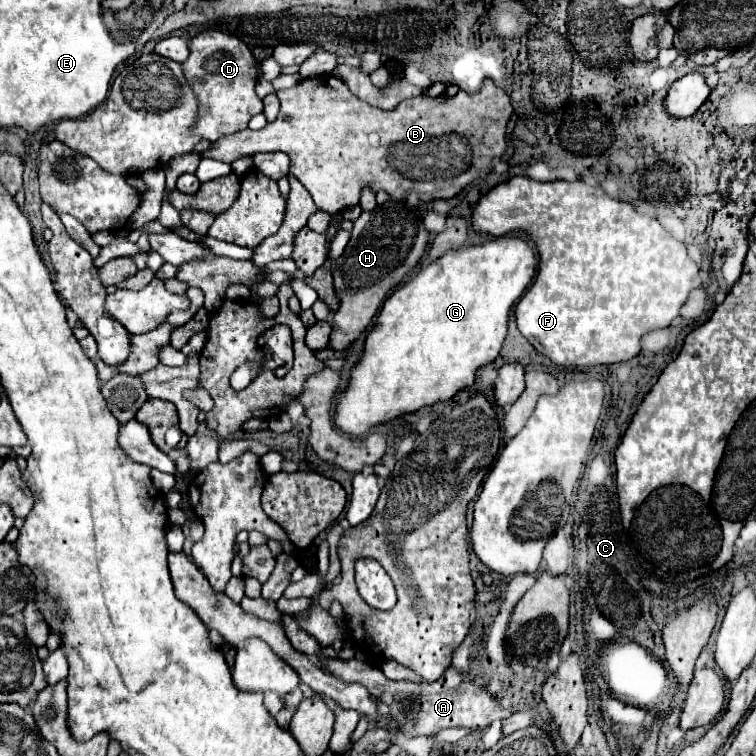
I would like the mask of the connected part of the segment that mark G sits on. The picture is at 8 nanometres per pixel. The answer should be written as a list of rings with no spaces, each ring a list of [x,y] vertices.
[[[512,234],[492,238],[480,246],[450,250],[422,268],[410,282],[398,286],[384,302],[372,332],[366,336],[364,352],[350,370],[346,390],[336,394],[334,424],[338,430],[350,436],[362,436],[380,424],[434,406],[436,402],[446,402],[454,398],[456,392],[470,388],[476,380],[476,370],[498,356],[506,338],[510,308],[534,278],[536,264],[538,258],[530,242]]]

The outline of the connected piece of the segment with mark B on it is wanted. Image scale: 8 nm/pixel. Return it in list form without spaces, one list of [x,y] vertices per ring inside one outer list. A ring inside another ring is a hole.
[[[336,76],[302,80],[288,90],[276,92],[276,96],[280,96],[280,112],[274,122],[256,132],[242,130],[240,134],[218,138],[200,156],[232,164],[236,158],[252,156],[256,152],[286,152],[290,156],[290,174],[310,190],[316,206],[328,214],[338,214],[346,206],[356,206],[364,188],[374,192],[384,190],[396,200],[410,192],[418,194],[424,202],[452,198],[476,180],[480,172],[490,172],[492,158],[506,152],[506,122],[512,114],[512,104],[506,92],[494,86],[492,80],[484,80],[482,90],[474,96],[466,92],[458,92],[448,100],[442,100],[440,96],[416,96],[400,102],[394,110],[380,110],[362,102]]]

